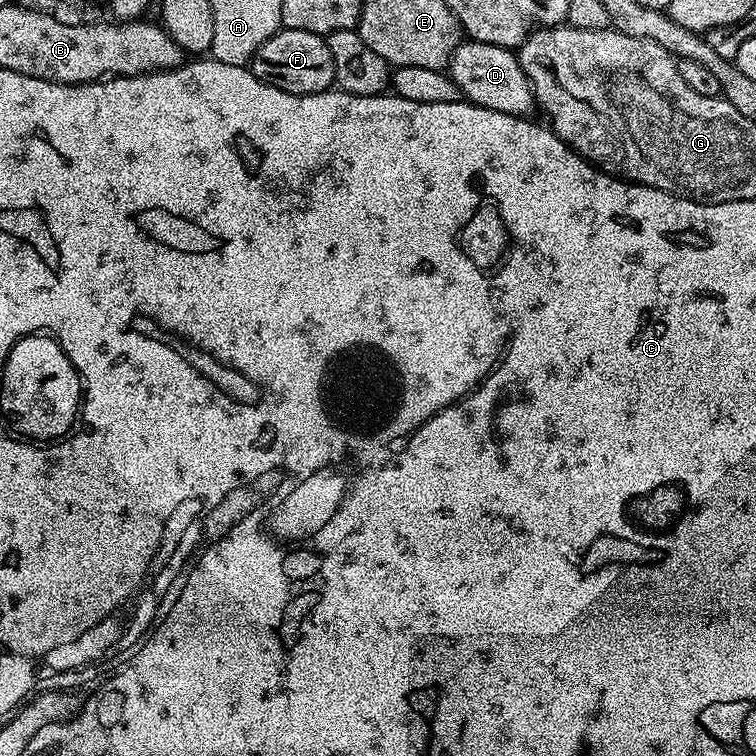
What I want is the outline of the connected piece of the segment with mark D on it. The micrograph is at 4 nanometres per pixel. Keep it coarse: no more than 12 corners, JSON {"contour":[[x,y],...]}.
{"contour":[[465,39],[446,71],[463,99],[527,117],[532,83],[513,49]]}

